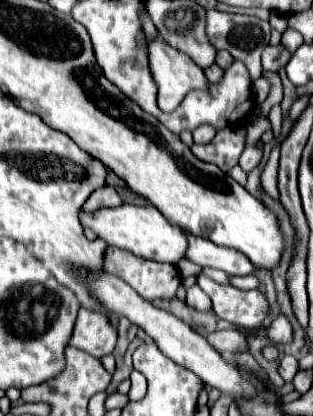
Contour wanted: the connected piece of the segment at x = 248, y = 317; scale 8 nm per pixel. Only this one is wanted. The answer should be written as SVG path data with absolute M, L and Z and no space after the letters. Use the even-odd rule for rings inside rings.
M199 276L197 284L211 298L213 310L223 320L229 320L237 326L259 328L267 316L267 300L257 290L239 290L233 286L217 284L207 276Z

